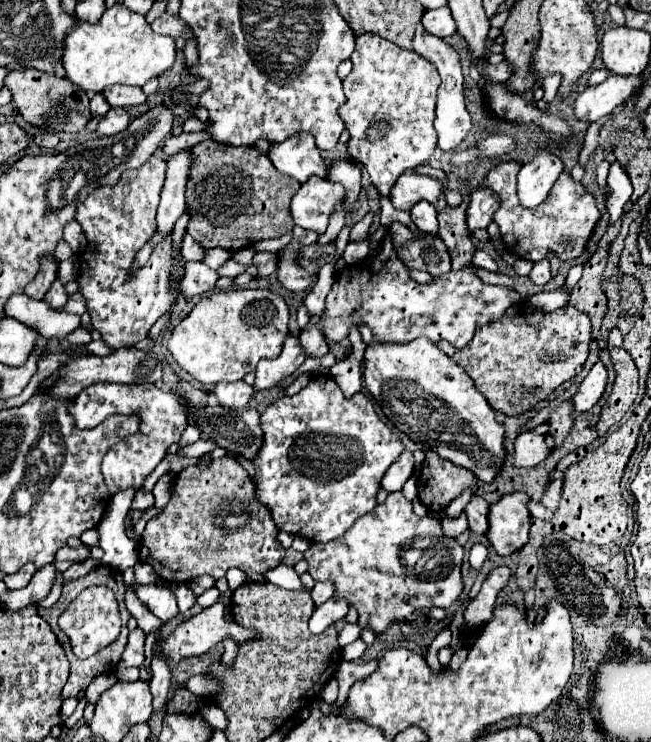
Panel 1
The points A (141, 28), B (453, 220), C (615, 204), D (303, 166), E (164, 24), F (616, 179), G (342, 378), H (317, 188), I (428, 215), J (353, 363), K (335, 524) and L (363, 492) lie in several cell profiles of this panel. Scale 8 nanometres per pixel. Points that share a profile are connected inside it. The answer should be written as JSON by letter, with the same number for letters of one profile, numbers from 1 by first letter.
{"A":1,"B":2,"C":3,"D":4,"E":5,"F":3,"G":6,"H":7,"I":8,"J":6,"K":9,"L":9}

